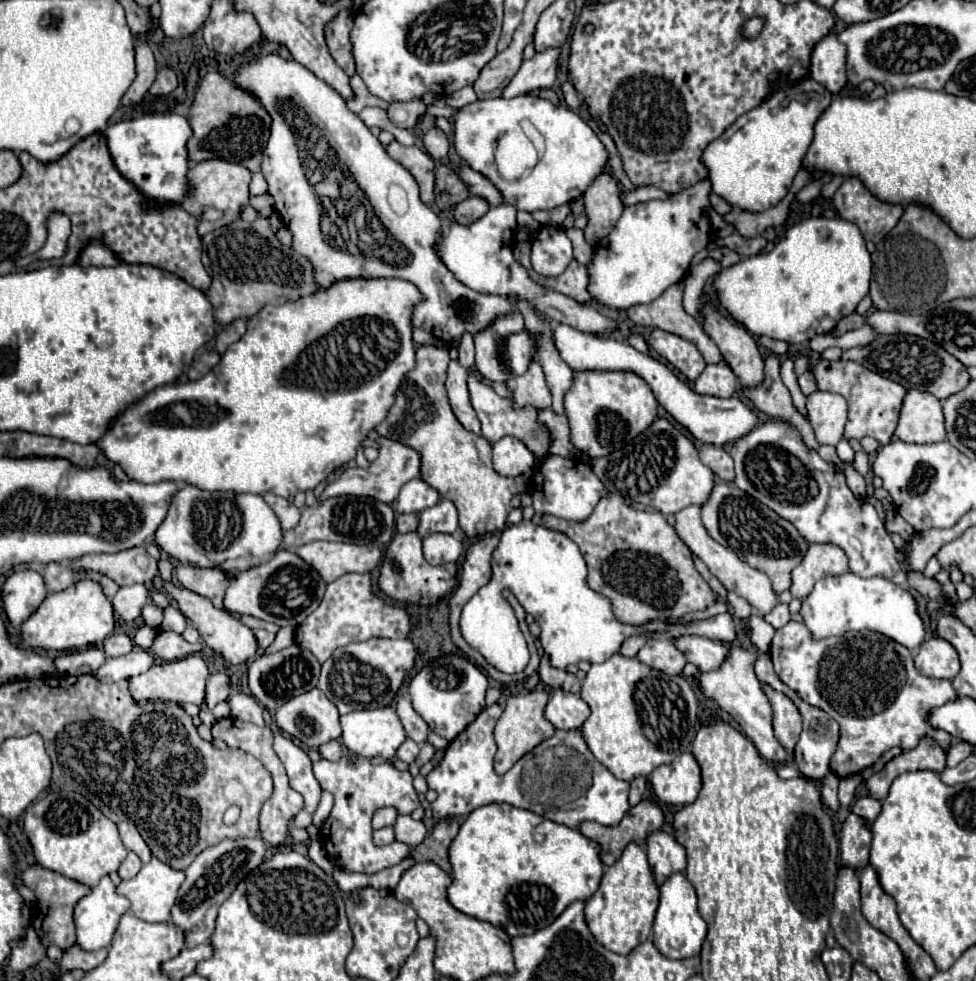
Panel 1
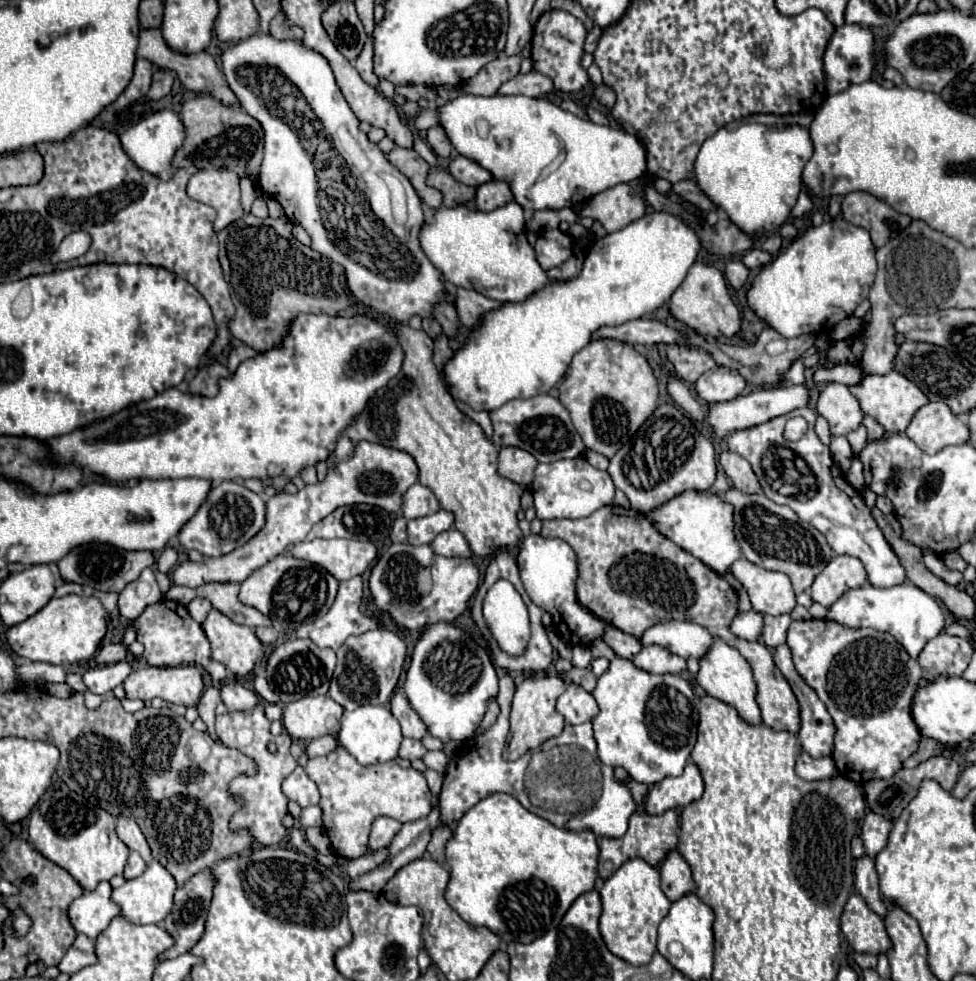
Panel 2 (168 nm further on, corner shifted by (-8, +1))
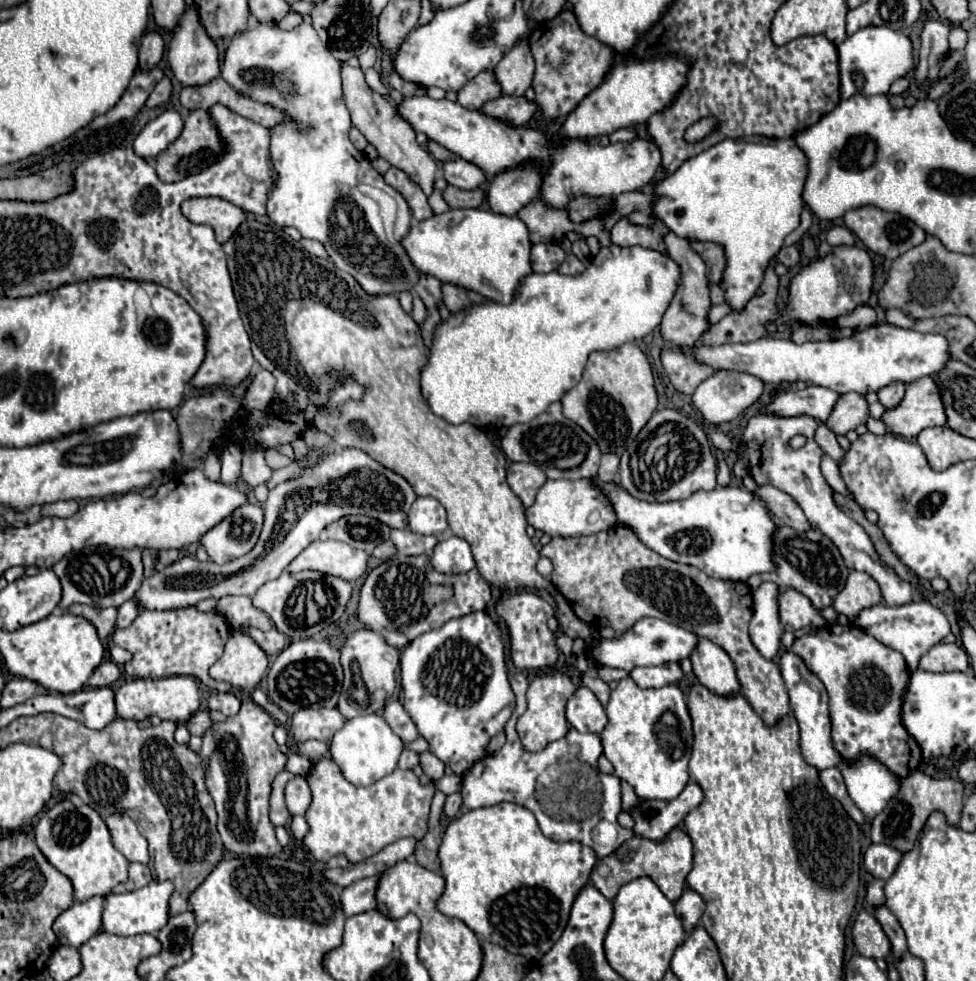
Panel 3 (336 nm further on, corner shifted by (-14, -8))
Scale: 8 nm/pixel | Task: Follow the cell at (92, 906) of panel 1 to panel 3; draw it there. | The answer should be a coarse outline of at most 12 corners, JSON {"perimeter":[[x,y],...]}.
{"perimeter":[[104,897],[76,901],[52,925],[58,945],[78,949],[100,931]]}

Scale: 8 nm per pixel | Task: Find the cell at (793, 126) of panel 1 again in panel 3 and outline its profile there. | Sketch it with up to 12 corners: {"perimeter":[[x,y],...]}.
{"perimeter":[[726,139],[656,181],[652,213],[724,249],[738,313],[800,225],[808,159]]}

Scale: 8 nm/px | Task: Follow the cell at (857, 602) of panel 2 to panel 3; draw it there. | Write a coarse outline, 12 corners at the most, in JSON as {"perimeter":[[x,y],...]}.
{"perimeter":[[928,601],[874,605],[856,625],[900,651],[910,671],[950,633]]}

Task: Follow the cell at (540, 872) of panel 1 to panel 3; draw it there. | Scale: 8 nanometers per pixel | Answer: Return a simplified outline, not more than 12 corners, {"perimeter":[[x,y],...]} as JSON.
{"perimeter":[[498,803],[450,819],[436,909],[530,961],[596,865]]}

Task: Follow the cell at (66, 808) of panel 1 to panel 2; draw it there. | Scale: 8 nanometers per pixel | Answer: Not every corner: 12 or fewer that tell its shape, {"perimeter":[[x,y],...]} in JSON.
{"perimeter":[[62,786],[30,842],[84,890],[124,872],[116,820]]}

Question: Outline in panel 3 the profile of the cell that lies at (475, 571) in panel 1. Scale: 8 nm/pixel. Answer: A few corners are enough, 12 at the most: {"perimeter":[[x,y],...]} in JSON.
{"perimeter":[[506,593],[496,611],[508,623],[516,667],[556,661],[546,621],[554,607],[538,593]]}

